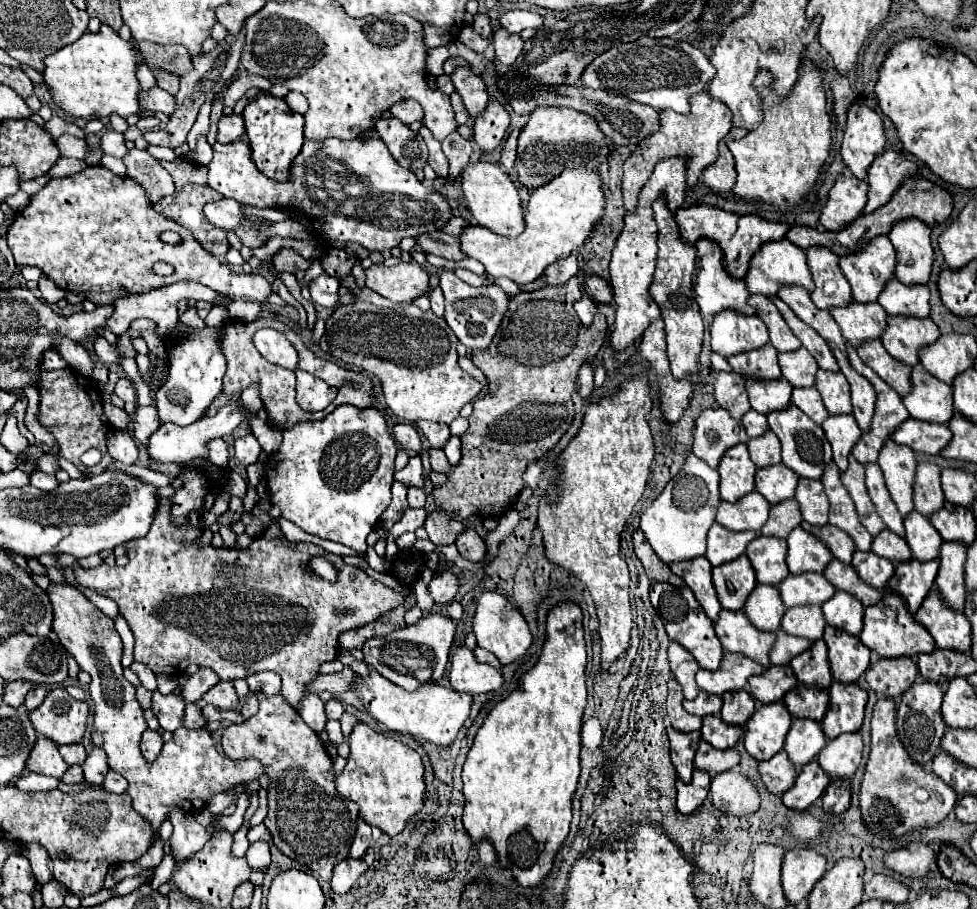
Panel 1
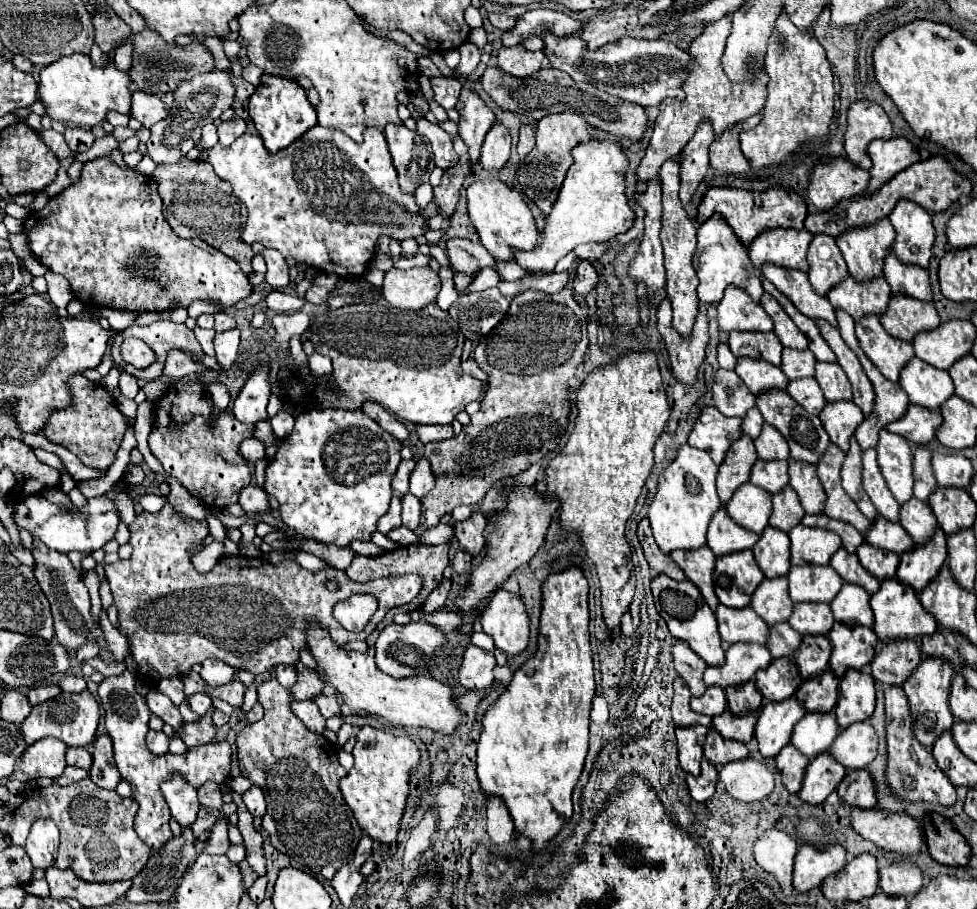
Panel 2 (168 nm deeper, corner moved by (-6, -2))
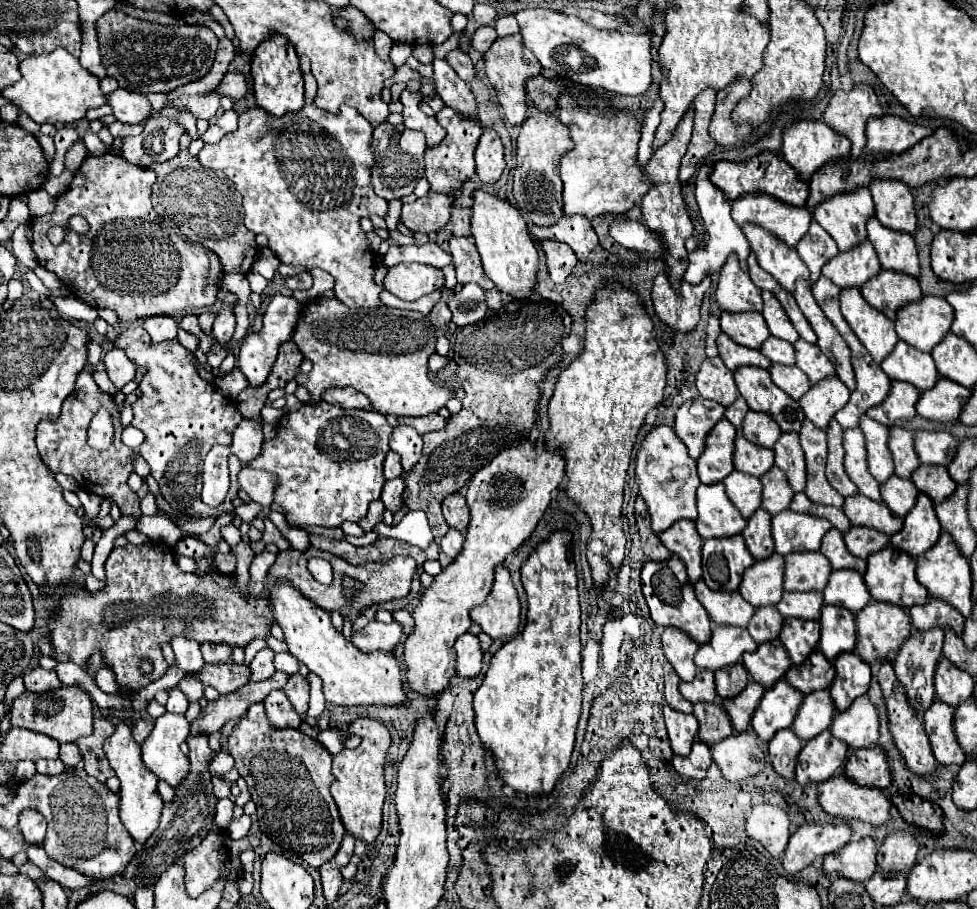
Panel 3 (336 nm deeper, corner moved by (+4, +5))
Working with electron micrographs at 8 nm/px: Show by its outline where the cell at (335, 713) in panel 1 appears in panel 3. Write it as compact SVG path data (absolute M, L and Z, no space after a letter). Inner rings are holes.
M299 673L291 675L289 681L285 683L283 691L289 697L291 705L295 707L295 711L305 715L307 713L307 703L309 703L309 683L307 683L307 679Z

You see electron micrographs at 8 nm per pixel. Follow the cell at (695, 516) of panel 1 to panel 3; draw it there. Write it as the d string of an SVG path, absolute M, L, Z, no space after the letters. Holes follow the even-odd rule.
M657 425L653 427L639 451L637 451L637 477L639 477L639 491L649 507L651 515L651 525L655 533L661 533L669 529L679 519L697 519L697 509L695 509L695 491L699 487L699 477L697 477L697 463L687 457L685 445L677 439L671 427L667 425Z

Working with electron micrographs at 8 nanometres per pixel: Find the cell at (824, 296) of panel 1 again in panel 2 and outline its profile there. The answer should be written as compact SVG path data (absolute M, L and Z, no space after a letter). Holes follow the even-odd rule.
M827 234L813 236L807 260L809 260L809 280L819 296L827 296L831 288L841 284L849 276L835 240Z

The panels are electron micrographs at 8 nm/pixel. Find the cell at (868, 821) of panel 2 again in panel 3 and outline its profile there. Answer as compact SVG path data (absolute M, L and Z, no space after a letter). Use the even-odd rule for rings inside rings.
M839 773L823 783L817 783L819 805L825 813L841 819L861 819L873 825L891 819L891 801L881 789L857 785L845 773Z

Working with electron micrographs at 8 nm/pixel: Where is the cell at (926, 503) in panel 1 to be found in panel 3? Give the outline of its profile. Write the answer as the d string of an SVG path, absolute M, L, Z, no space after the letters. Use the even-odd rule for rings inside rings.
M893 425L889 429L889 449L895 461L895 473L899 477L909 479L913 469L917 469L919 465L913 449L913 433L901 425Z

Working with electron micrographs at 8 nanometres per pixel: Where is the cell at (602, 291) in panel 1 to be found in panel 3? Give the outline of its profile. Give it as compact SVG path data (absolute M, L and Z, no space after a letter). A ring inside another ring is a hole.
M545 239L545 241L539 241L539 243L541 243L541 249L547 257L547 269L549 269L551 281L563 283L571 275L575 263L577 263L575 253L565 243L559 243L559 241Z

